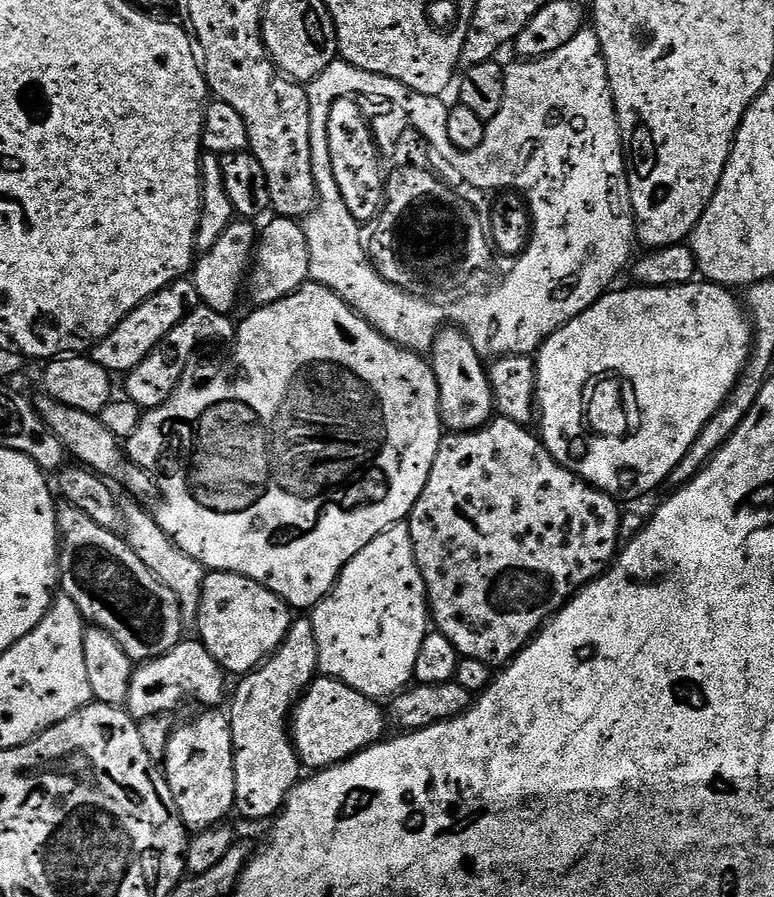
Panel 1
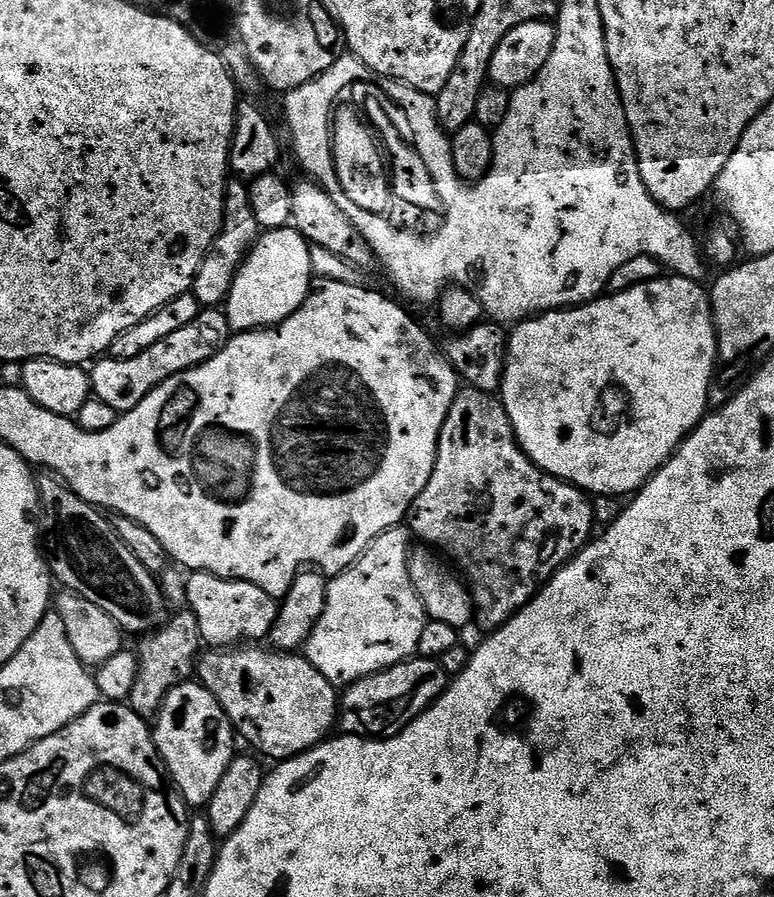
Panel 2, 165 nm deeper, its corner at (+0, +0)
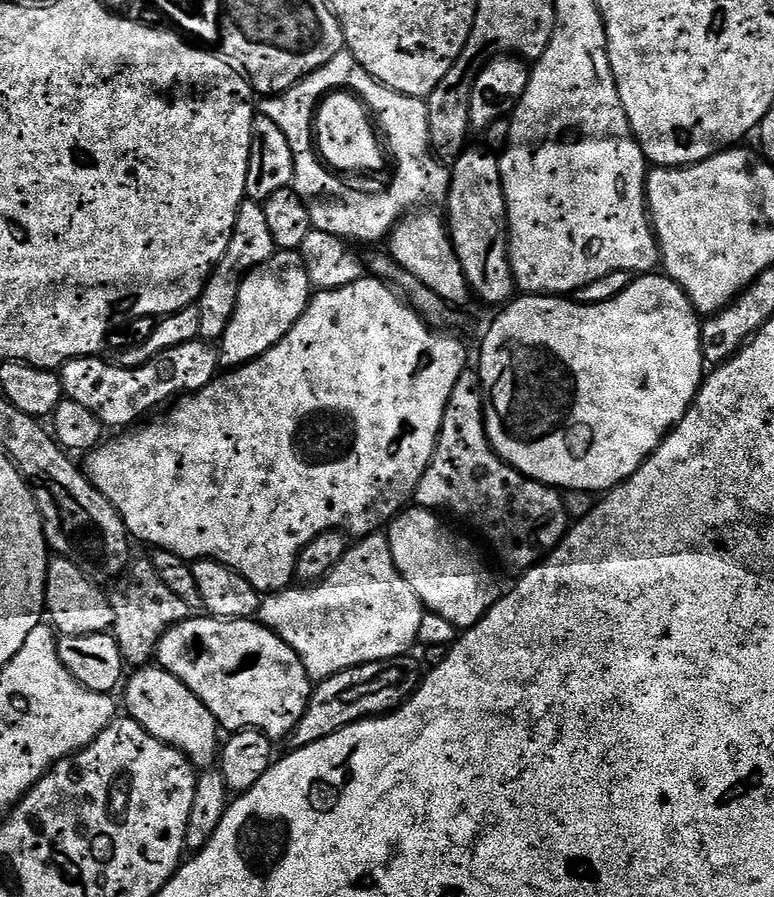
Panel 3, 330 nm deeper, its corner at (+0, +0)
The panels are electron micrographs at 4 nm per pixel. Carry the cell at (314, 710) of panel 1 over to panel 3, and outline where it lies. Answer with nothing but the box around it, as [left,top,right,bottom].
[155,616,314,738]

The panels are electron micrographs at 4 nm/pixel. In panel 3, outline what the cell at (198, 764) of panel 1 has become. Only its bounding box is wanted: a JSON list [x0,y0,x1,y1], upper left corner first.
[122,666,222,770]

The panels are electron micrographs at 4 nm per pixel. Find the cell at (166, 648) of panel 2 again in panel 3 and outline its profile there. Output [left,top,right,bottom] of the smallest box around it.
[110,558,190,666]

